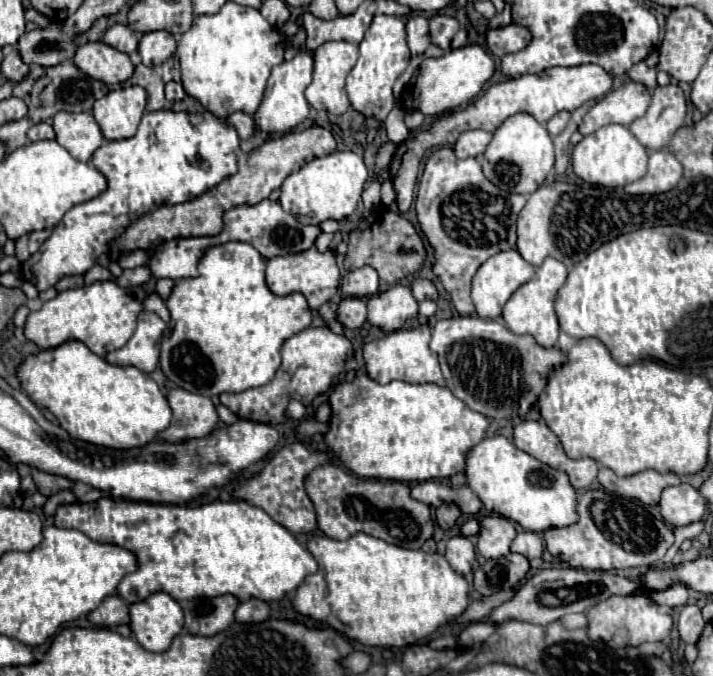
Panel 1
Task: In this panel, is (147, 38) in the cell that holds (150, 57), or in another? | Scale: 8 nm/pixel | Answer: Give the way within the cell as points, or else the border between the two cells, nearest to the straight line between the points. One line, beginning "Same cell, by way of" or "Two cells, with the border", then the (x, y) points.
Same cell, by way of (147, 48)

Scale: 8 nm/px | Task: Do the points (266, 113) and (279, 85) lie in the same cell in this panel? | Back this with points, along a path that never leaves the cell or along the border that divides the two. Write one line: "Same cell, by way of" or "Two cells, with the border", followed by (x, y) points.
Same cell, by way of (271, 99)

